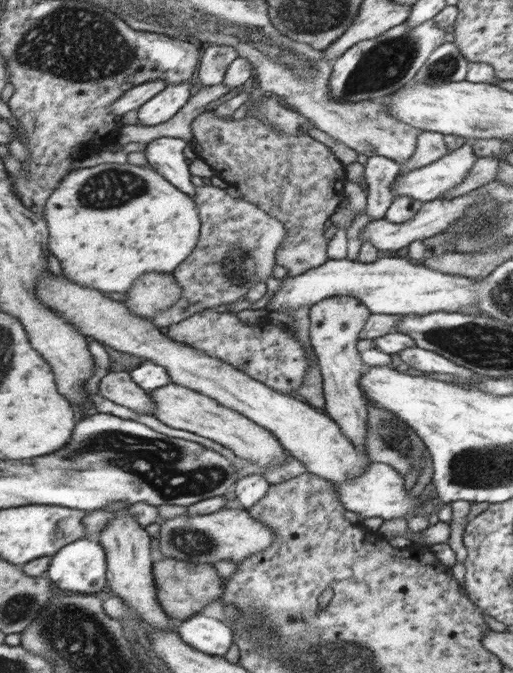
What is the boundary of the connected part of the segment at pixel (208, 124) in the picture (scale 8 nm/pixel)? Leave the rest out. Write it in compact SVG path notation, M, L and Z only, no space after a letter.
M209 111L208 113L200 114L193 121L192 127L193 139L190 145L197 156L208 164L211 170L223 178L225 182L235 186L243 194L244 198L248 198L254 205L259 206L265 213L271 214L284 225L286 236L276 251L277 264L284 274L297 276L302 272L320 266L320 264L329 260L329 256L333 256L333 252L329 252L330 240L325 238L323 234L325 234L325 224L329 224L329 219L333 219L336 210L341 208L341 201L346 199L346 184L349 184L349 172L345 171L345 160L341 160L341 156L337 156L337 152L333 152L333 148L329 148L329 144L322 144L321 140L314 140L308 134L286 135L281 132L280 128L275 128L272 124L259 120L256 116L247 116L247 118L235 120L230 116L217 116L215 111Z

